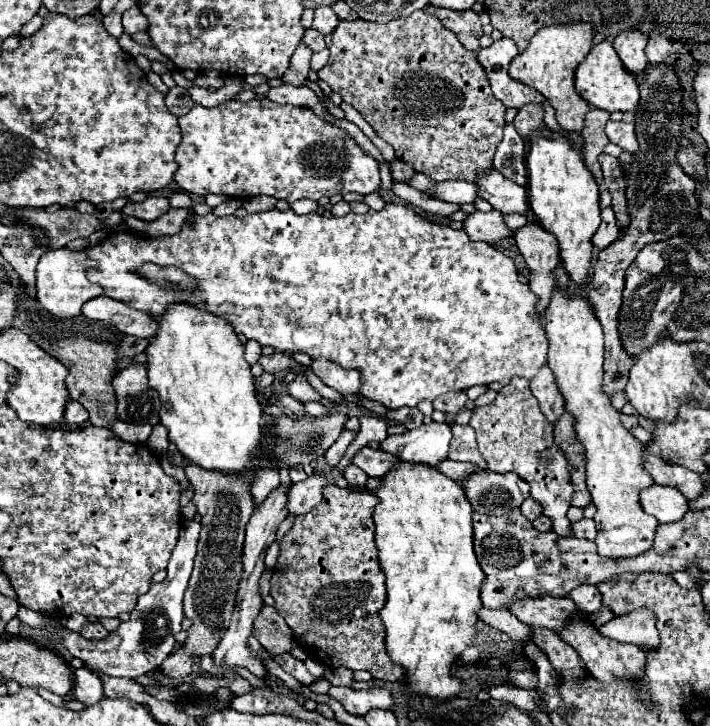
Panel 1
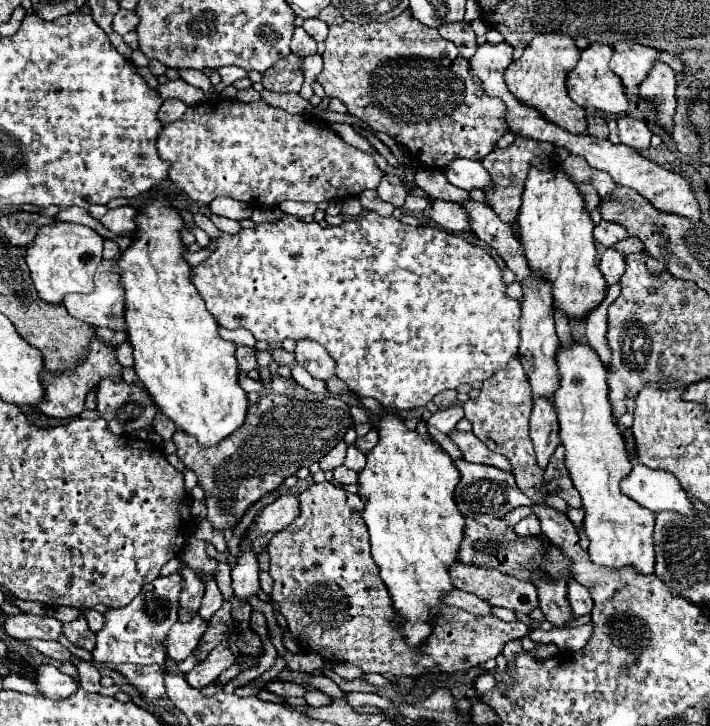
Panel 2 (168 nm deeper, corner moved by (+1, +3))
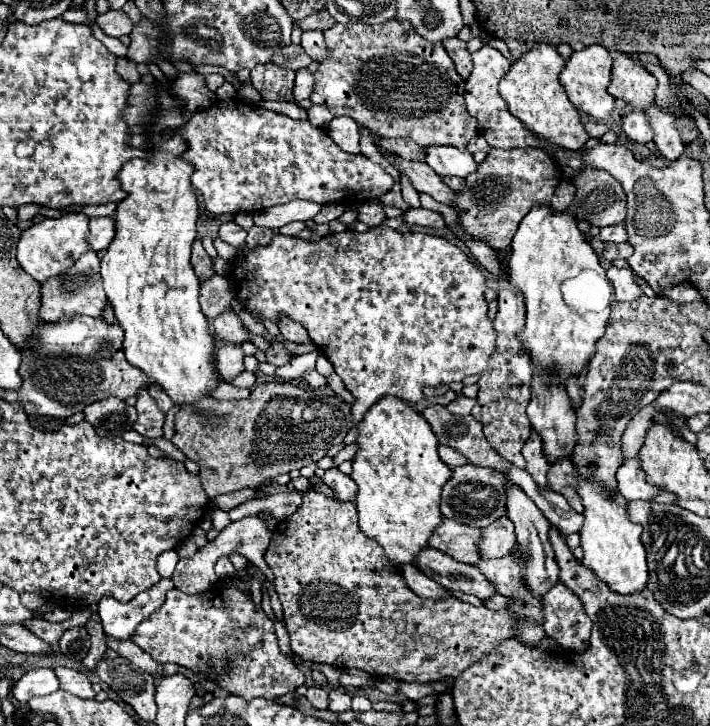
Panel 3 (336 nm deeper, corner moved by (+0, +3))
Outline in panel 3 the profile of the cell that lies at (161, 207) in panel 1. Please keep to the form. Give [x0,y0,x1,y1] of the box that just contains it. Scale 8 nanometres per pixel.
[89,216,115,250]

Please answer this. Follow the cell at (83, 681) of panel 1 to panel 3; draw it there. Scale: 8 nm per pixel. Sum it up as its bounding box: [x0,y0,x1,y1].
[11,668,59,702]

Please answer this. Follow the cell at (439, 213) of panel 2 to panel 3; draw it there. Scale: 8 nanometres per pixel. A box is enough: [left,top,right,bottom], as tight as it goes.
[405,208,445,228]

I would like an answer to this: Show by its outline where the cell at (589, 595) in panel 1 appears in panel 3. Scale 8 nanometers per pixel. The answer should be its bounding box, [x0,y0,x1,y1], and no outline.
[541,582,593,652]

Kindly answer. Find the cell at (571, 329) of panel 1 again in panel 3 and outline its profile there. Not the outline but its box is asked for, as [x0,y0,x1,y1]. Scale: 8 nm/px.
[577,472,647,594]

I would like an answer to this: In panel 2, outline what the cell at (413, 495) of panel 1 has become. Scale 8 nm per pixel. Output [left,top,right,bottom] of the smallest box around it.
[358,414,464,648]

